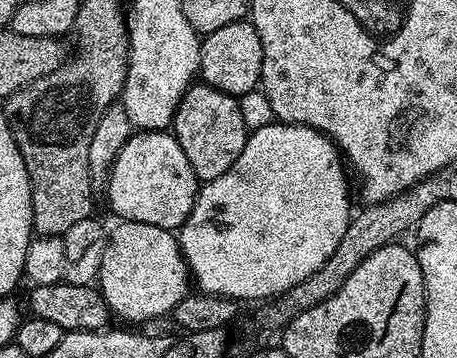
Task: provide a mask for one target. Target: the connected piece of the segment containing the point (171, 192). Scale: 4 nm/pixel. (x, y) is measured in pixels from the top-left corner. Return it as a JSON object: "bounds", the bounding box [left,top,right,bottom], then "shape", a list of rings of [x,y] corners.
{"bounds":[105,131,201,230],"shape":[[[135,131],[131,138],[121,147],[111,172],[105,182],[107,201],[116,213],[116,218],[137,223],[149,223],[167,230],[178,230],[185,223],[189,211],[193,211],[195,194],[201,185],[197,180],[193,167],[189,167],[189,159],[185,159],[185,151],[177,143],[177,139],[167,131]]]}

